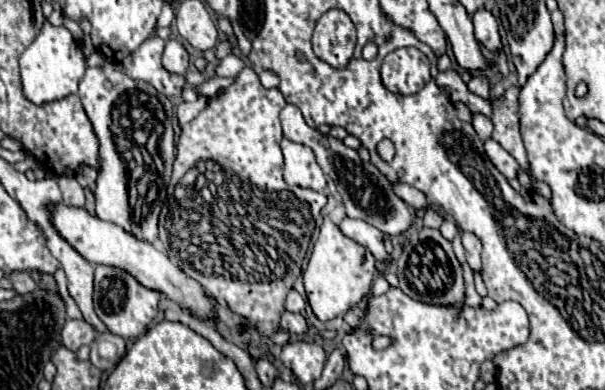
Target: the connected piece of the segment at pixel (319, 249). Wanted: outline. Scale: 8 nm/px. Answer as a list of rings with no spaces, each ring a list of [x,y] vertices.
[[[325,218],[321,224],[319,238],[313,246],[309,264],[303,272],[305,292],[313,314],[321,322],[345,316],[351,306],[357,306],[369,294],[373,278],[375,278],[373,254],[367,252],[367,248],[357,244],[355,240],[343,236],[343,232],[329,218]]]

